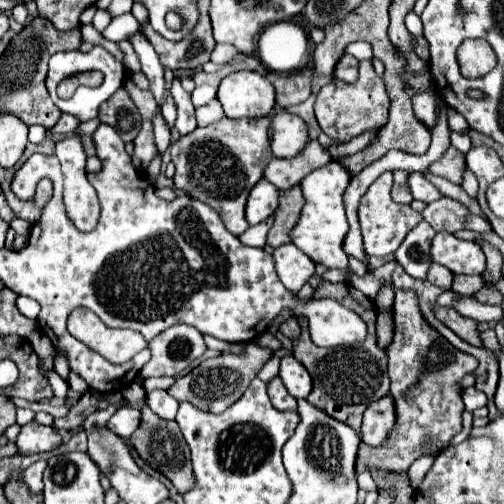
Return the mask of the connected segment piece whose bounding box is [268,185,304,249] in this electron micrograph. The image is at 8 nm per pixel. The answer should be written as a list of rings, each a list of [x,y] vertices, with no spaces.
[[[290,187],[286,191],[280,191],[280,205],[274,213],[274,225],[268,233],[268,245],[270,247],[280,247],[288,243],[288,233],[296,225],[300,211],[304,207],[304,195],[300,187]]]

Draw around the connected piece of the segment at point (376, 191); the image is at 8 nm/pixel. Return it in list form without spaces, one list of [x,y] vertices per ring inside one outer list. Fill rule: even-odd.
[[[382,173],[360,199],[358,217],[360,217],[362,237],[364,237],[364,251],[368,257],[394,255],[394,251],[400,247],[404,237],[422,221],[422,215],[416,213],[410,205],[394,203],[390,197],[390,189],[392,189],[392,173]]]

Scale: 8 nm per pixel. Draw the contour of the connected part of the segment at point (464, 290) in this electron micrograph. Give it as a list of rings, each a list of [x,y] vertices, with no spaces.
[[[454,275],[454,283],[452,283],[452,289],[456,293],[462,293],[462,295],[470,295],[470,293],[476,293],[480,291],[484,285],[484,279],[478,275]]]

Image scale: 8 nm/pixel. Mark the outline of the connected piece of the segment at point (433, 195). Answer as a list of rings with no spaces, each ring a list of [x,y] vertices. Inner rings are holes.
[[[410,173],[408,183],[410,183],[414,199],[420,199],[424,203],[432,203],[432,201],[436,201],[436,199],[442,197],[442,193],[430,181],[426,181],[422,173]]]

